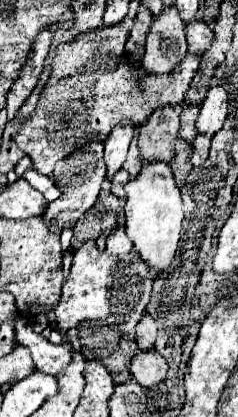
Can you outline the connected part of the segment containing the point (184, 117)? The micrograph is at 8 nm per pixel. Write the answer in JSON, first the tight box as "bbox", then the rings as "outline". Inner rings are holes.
{"bbox":[180,107,200,143],"outline":[[[184,107],[180,113],[180,137],[188,143],[196,137],[196,119],[198,119],[200,107]]]}

